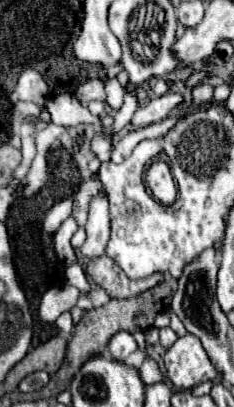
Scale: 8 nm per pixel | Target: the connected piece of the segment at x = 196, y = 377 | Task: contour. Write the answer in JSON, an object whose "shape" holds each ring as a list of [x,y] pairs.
{"shape":[[[193,335],[179,337],[173,347],[165,353],[165,369],[167,379],[175,389],[193,389],[203,381],[213,381],[217,377],[215,367],[207,359],[203,345]]]}

